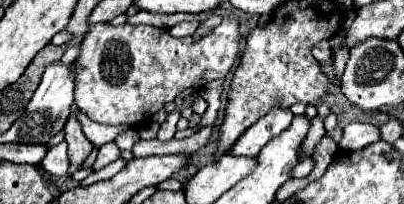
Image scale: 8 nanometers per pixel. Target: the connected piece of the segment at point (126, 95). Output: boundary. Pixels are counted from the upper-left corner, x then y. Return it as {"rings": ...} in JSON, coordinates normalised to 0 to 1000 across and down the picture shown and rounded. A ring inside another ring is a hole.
{"rings":[[[554,88],[545,127],[510,157],[500,186],[460,176],[431,186],[406,137],[381,127],[267,127],[238,118],[208,176],[198,235],[198,275],[188,294],[188,441],[183,441],[183,510],[203,539],[223,588],[272,618],[356,618],[376,588],[376,569],[406,529],[411,500],[426,500],[446,451],[475,431],[495,441],[515,402],[554,382],[569,333],[584,314],[594,275],[594,127],[574,88]]]}

